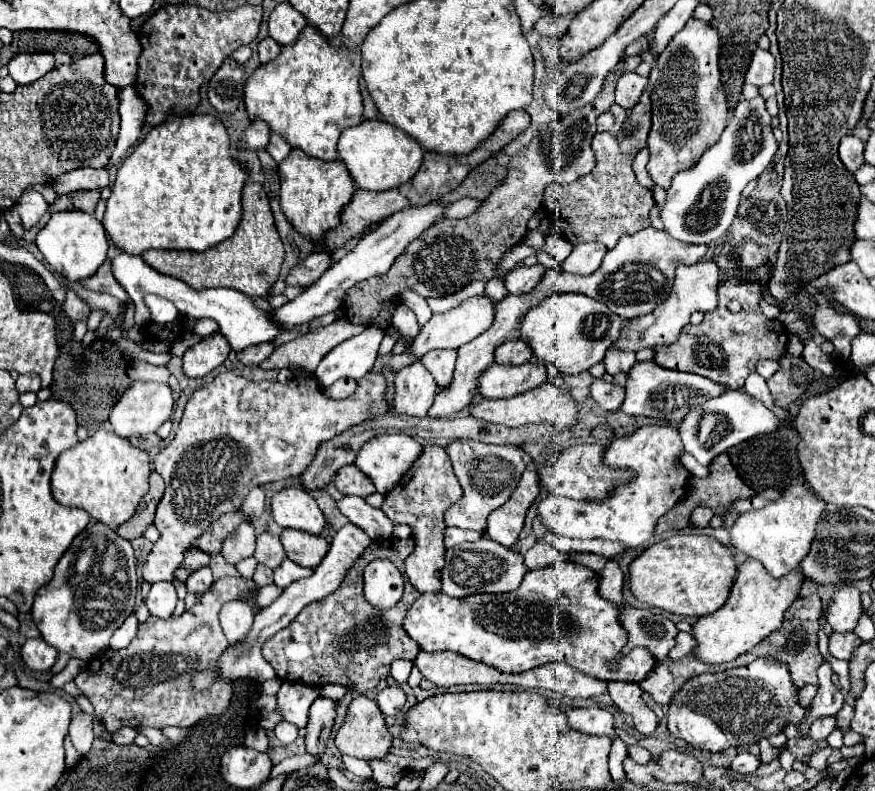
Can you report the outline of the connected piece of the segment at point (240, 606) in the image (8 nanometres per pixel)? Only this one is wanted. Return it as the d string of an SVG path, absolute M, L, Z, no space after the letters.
M233 600L231 604L225 604L221 608L221 614L219 614L221 628L231 646L237 646L243 640L247 640L247 634L253 626L253 616L255 616L255 612L239 600Z

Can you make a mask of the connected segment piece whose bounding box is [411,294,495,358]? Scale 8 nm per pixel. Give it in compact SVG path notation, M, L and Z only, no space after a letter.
M485 294L473 296L461 302L457 308L451 308L443 314L433 314L433 318L421 328L421 334L417 336L415 344L411 344L411 350L417 358L421 358L425 352L435 350L435 348L459 348L465 342L473 340L475 336L483 334L491 326L493 318L495 318L495 302Z

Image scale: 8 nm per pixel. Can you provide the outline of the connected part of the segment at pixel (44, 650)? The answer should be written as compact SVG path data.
M35 638L35 640L27 640L21 648L21 656L23 662L29 670L51 670L51 666L57 660L57 650L47 644L43 638Z

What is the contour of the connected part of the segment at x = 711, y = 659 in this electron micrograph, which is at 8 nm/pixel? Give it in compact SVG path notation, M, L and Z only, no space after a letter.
M745 560L737 570L727 602L717 612L701 616L693 624L691 634L697 644L691 656L705 664L723 664L749 652L781 626L787 606L791 606L793 600L799 596L801 582L803 576L799 576L799 572L791 572L791 576L775 580L771 578L771 574L767 574L763 564L759 564L757 560Z

